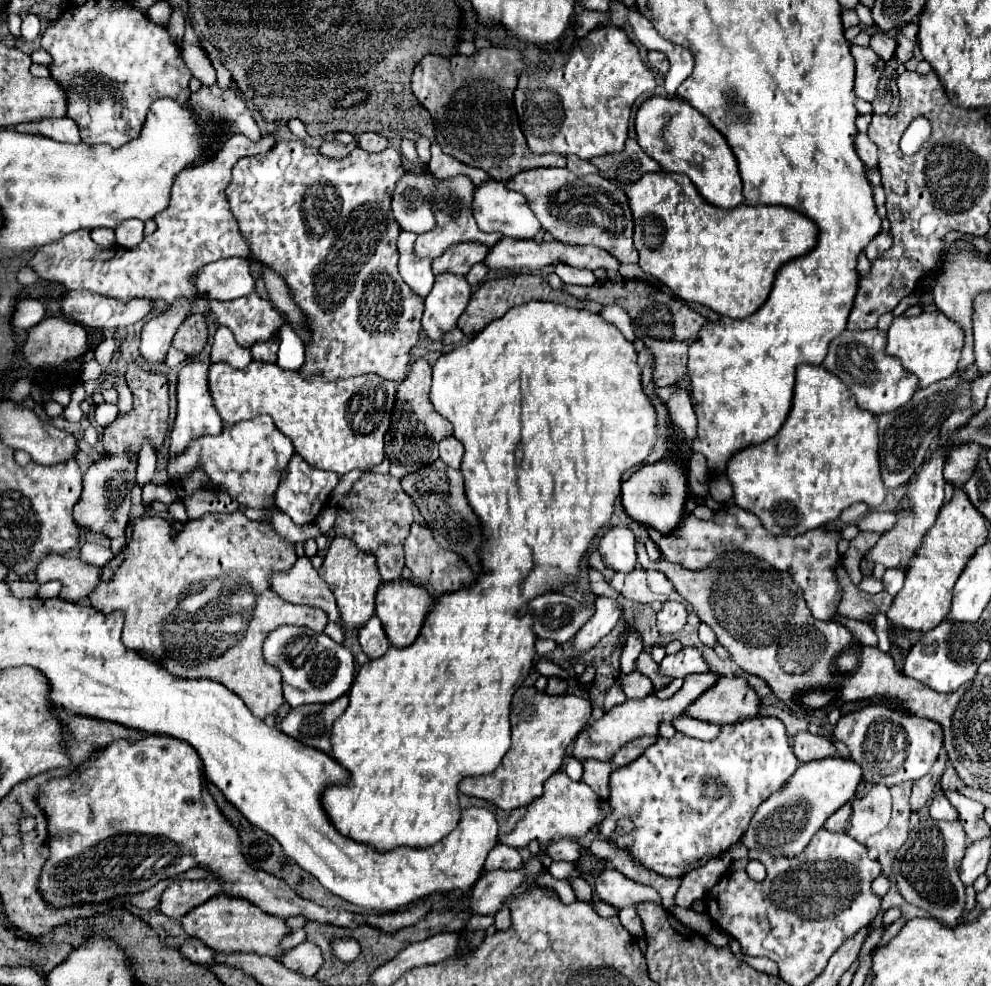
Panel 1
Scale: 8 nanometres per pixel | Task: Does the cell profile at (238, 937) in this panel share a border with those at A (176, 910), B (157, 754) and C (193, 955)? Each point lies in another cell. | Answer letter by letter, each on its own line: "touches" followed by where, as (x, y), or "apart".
A: touches (199, 904)
B: touches (253, 905)
C: touches (203, 942)

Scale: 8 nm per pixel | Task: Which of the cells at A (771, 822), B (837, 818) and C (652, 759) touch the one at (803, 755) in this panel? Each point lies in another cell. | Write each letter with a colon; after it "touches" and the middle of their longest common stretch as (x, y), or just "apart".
A: touches (820, 759)
B: apart
C: touches (793, 751)

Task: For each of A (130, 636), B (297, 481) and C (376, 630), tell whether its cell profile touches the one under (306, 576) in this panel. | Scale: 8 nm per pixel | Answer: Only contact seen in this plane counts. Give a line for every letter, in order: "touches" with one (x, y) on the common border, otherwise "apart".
A: touches (290, 601)
B: apart
C: apart

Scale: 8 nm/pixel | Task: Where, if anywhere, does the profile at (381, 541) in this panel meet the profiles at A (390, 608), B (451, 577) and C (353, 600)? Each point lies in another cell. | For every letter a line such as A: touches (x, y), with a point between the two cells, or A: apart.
A: touches (391, 580)
B: touches (405, 540)
C: touches (363, 551)

